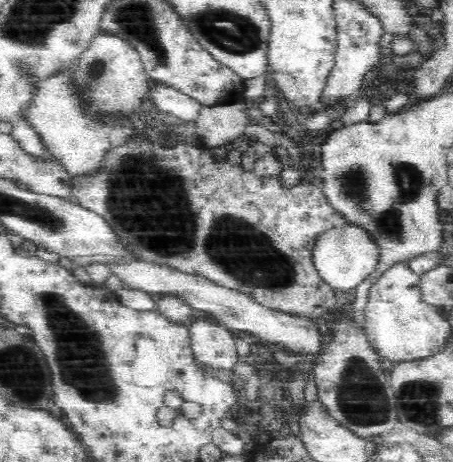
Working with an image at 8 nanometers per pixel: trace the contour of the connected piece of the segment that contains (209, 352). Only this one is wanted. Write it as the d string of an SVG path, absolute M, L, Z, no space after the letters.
M197 321L189 332L193 355L205 367L233 371L243 360L237 351L235 337L228 329L207 321Z

